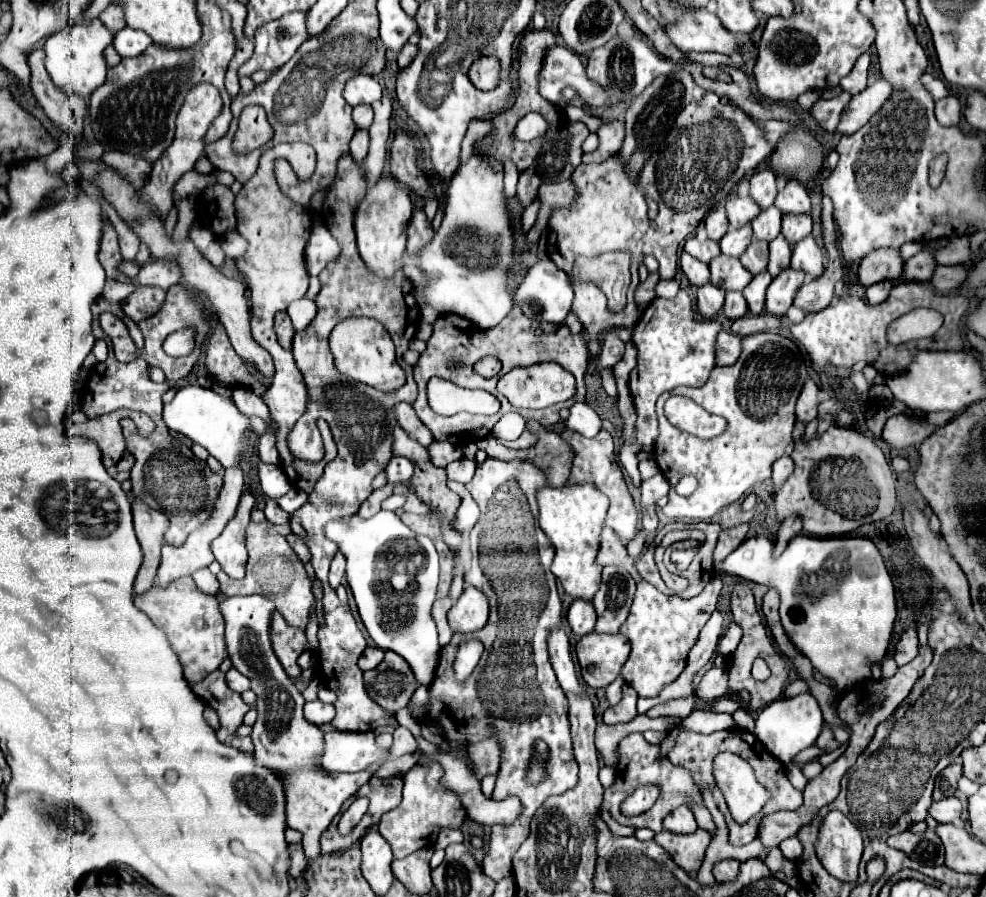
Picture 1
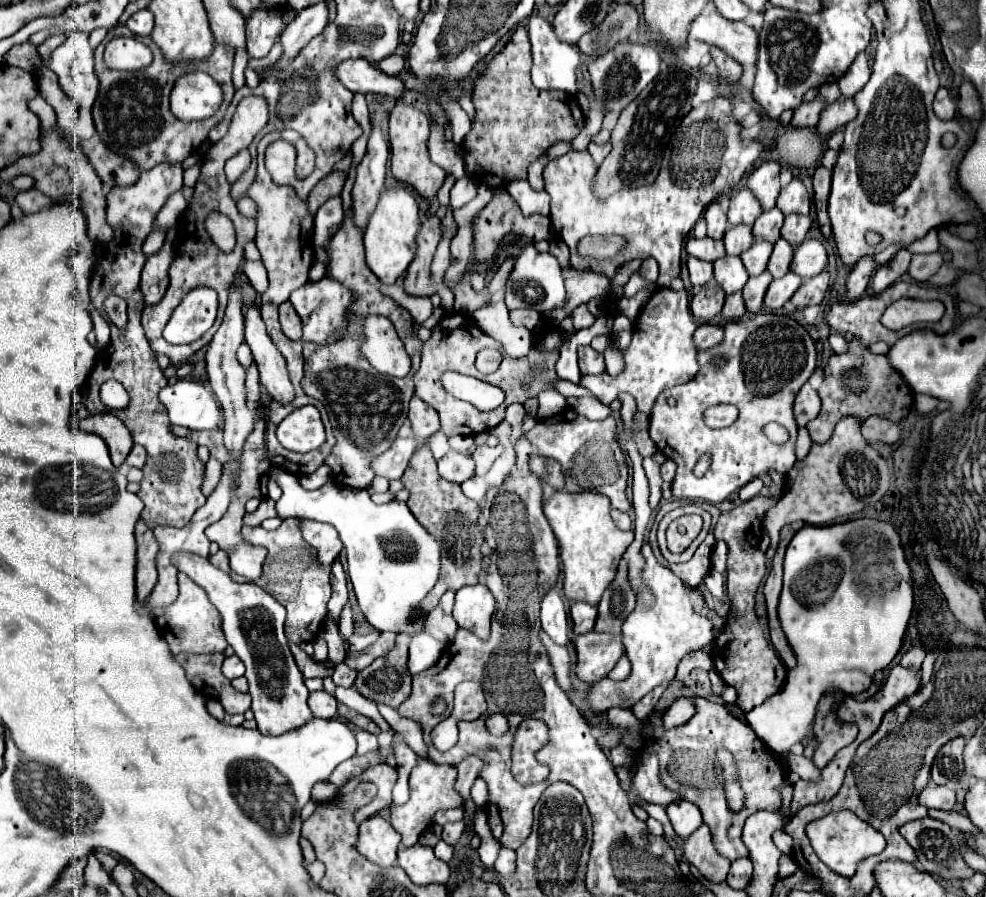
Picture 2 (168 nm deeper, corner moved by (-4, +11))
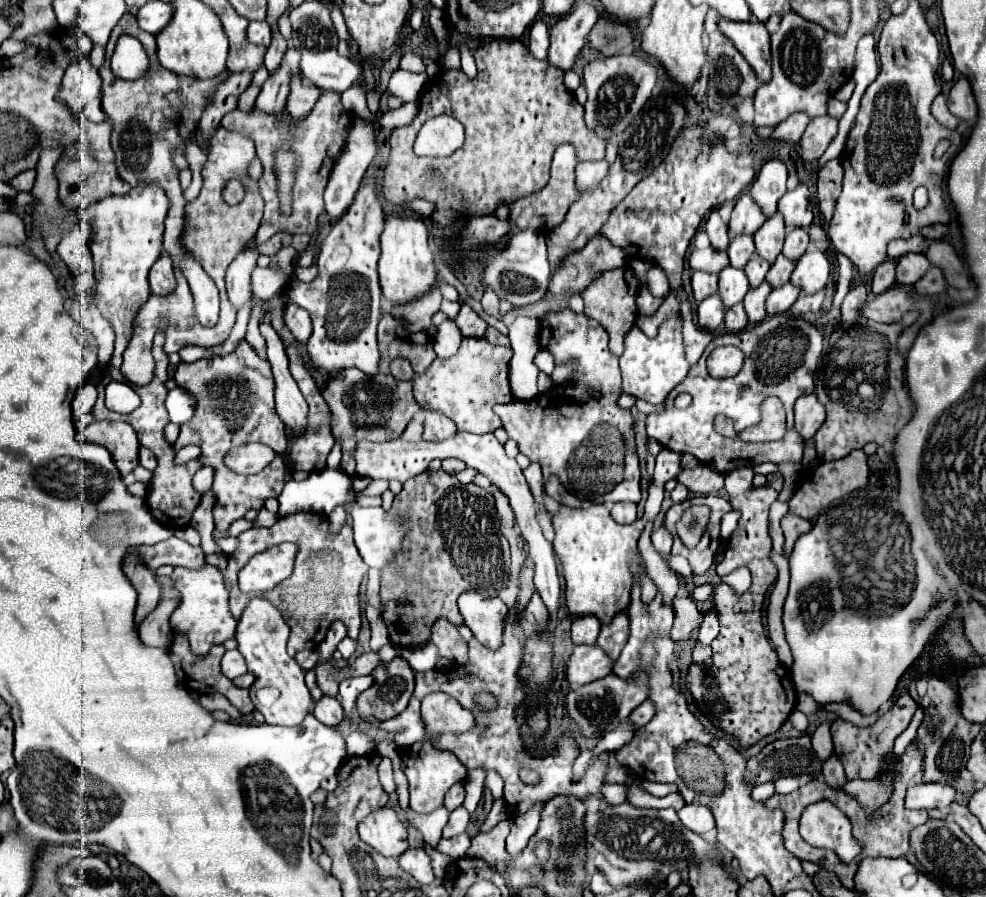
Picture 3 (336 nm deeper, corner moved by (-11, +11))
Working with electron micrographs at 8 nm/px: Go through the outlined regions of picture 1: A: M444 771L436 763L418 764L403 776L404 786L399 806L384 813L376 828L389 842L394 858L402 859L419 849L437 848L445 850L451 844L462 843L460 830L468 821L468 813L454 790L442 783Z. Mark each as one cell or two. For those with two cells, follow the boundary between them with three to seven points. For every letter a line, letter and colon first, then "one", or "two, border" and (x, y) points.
A: two, border (459, 829), (448, 827), (442, 829), (437, 835), (433, 846)

